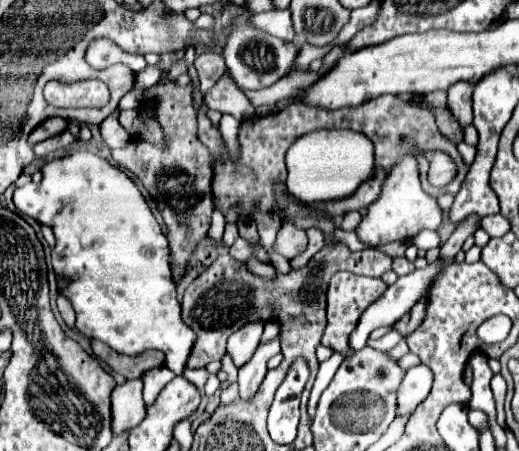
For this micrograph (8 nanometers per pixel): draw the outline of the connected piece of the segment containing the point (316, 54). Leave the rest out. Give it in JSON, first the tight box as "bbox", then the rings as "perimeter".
{"bbox":[292,44,332,70],"perimeter":[[[302,44],[300,50],[298,50],[298,56],[296,56],[296,62],[294,62],[294,68],[292,70],[306,70],[310,66],[312,60],[316,58],[324,58],[328,52],[330,52],[332,46],[326,46],[326,48],[316,48],[312,44]]]}

